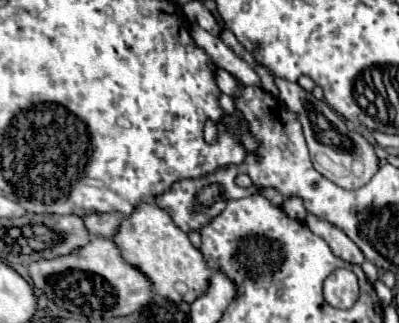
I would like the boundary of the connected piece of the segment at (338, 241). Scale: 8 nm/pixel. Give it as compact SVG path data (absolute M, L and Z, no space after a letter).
M308 215L306 217L306 225L310 227L310 231L314 231L314 235L322 237L330 245L330 249L334 251L334 255L338 255L340 259L344 259L348 263L362 265L362 261L364 261L362 251L356 247L356 243L352 239L346 237L344 231L340 231L334 225L330 225L328 221L316 219L314 215Z

